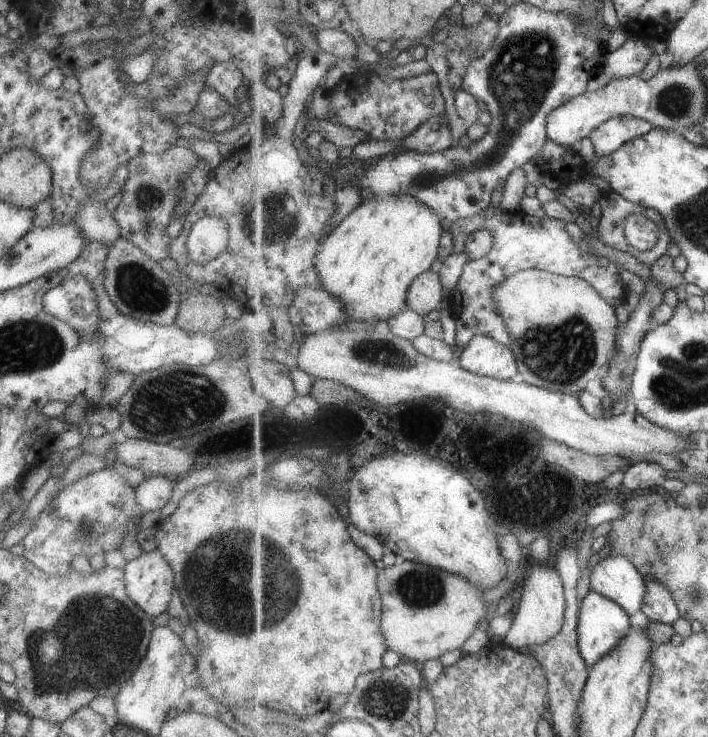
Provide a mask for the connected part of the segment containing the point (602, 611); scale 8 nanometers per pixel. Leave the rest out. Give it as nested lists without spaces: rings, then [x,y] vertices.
[[[591,590],[582,601],[582,617],[579,625],[579,646],[583,658],[591,669],[598,665],[605,657],[617,650],[622,642],[633,632],[631,615],[618,602]]]

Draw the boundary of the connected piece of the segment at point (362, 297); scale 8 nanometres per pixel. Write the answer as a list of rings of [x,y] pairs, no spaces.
[[[388,193],[385,197],[375,197],[364,201],[361,206],[358,206],[351,216],[348,216],[344,222],[338,227],[334,228],[331,235],[328,236],[326,243],[322,246],[321,252],[317,257],[317,266],[321,271],[321,278],[323,279],[324,289],[330,292],[332,295],[338,296],[346,305],[347,312],[350,314],[352,320],[356,321],[368,321],[371,324],[379,324],[382,321],[388,321],[395,315],[402,313],[402,308],[407,306],[409,298],[410,288],[416,281],[418,276],[430,271],[434,262],[441,256],[442,242],[445,234],[445,226],[443,225],[443,219],[441,215],[434,211],[432,207],[427,206],[420,199],[415,198],[413,195]]]

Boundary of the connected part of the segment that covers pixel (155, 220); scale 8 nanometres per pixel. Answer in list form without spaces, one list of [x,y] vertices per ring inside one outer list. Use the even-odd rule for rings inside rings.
[[[173,147],[171,151],[164,153],[147,153],[132,160],[130,165],[129,178],[123,188],[124,194],[119,206],[113,212],[114,219],[118,222],[121,229],[121,237],[132,242],[137,248],[140,248],[149,258],[154,261],[162,260],[170,256],[169,248],[171,238],[166,232],[170,221],[174,218],[173,211],[178,203],[179,195],[177,190],[182,187],[181,180],[187,175],[196,164],[202,160],[190,148]]]

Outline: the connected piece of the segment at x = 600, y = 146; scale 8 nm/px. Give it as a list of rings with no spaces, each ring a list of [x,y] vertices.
[[[618,116],[605,121],[590,136],[597,157],[615,154],[628,142],[649,134],[655,127],[646,120],[634,116]]]

